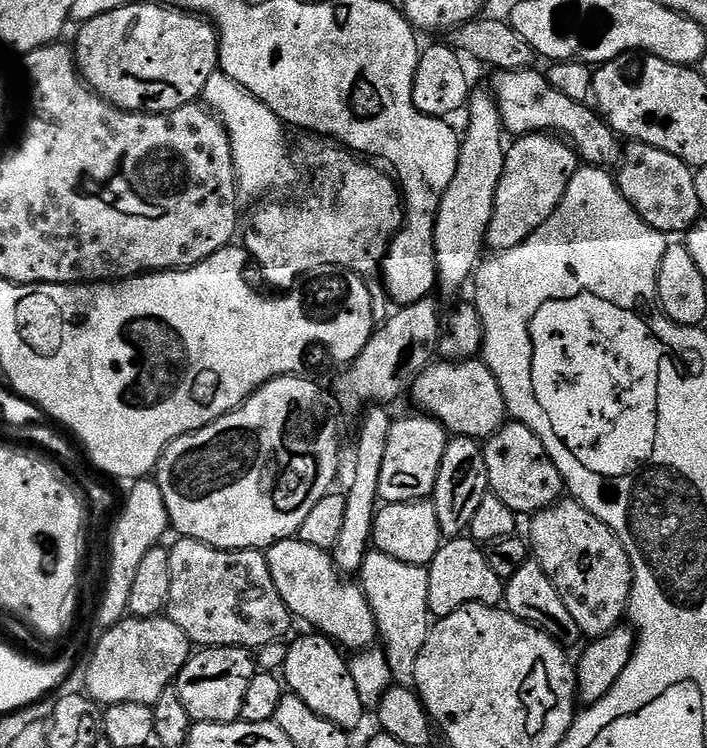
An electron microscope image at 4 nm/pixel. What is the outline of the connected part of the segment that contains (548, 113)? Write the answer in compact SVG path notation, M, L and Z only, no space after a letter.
M523 68L513 72L497 71L493 75L496 77L492 80L490 91L500 107L505 129L516 138L530 136L533 132L559 134L570 141L585 165L605 170L619 165L622 160L622 144L607 120L597 115L591 107L588 109L589 105L585 101L566 98L562 90L554 88L543 71L536 71Z

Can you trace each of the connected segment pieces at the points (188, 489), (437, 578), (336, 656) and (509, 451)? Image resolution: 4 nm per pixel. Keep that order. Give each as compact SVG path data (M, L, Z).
M293 374L291 376L279 376L277 380L272 380L264 384L258 391L252 393L240 407L233 412L226 413L222 418L215 420L213 424L199 428L197 432L191 432L189 436L178 438L174 443L169 444L163 456L160 457L158 467L154 472L154 479L162 490L162 496L166 502L168 510L168 520L173 529L180 531L179 535L185 540L197 540L206 546L221 548L227 552L250 552L253 550L267 550L279 540L293 539L299 533L300 527L310 512L322 502L333 491L336 484L336 475L340 472L340 436L332 428L324 428L313 440L308 440L305 444L300 444L297 448L292 448L292 440L284 436L288 432L288 423L295 418L299 412L308 412L316 404L316 399L320 396L320 388L312 380L303 380L303 375Z
M448 538L427 565L429 610L433 617L449 616L467 604L499 605L504 598L505 581L490 570L487 551L471 538Z
M311 635L287 645L288 653L282 667L282 679L287 691L302 698L302 702L306 702L318 718L334 722L338 729L353 730L363 722L366 709L362 698L358 698L358 689L354 686L345 653L327 636Z
M519 422L505 423L504 427L500 428L495 435L488 437L483 445L483 450L491 495L502 498L502 502L506 502L506 506L510 506L510 510L514 510L521 517L531 517L544 508L559 504L565 495L566 485L558 466L554 466L550 454L546 454L546 446L542 446L538 434L534 434L534 430L530 430L524 424Z

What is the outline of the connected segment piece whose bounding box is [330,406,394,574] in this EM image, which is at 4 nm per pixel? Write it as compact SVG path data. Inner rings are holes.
M384 406L369 407L364 425L356 438L356 473L352 476L352 485L346 489L346 522L330 553L336 569L342 574L359 573L364 559L373 547L372 531L380 500L378 478L382 478L382 458L386 458L386 446L390 443L390 432L394 423L394 416L388 410Z

